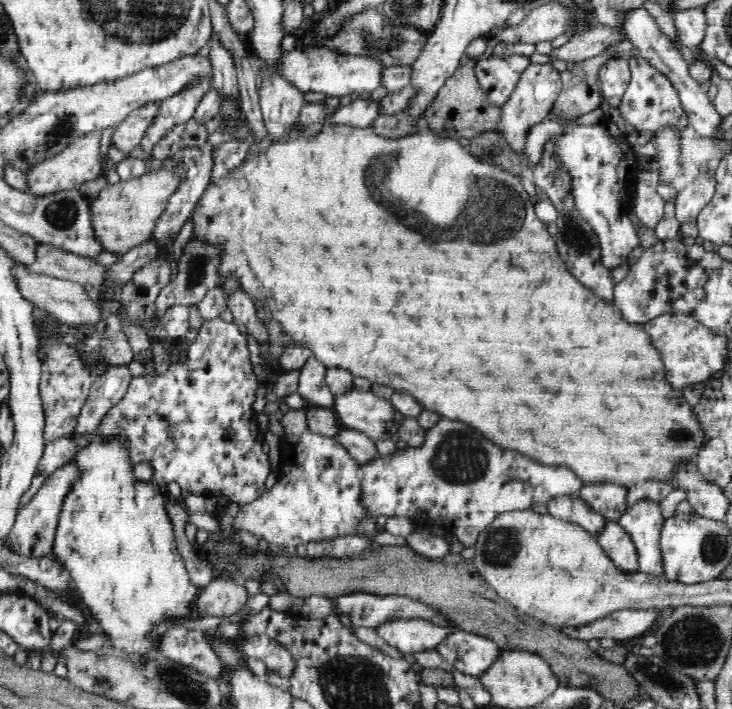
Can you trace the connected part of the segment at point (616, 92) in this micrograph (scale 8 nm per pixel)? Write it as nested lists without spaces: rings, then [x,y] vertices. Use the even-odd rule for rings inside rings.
[[[614,58],[603,64],[599,71],[599,86],[602,96],[622,96],[631,82],[629,60]]]

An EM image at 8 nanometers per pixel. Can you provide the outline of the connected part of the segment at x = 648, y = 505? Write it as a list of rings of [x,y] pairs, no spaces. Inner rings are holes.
[[[640,500],[636,506],[628,508],[618,520],[634,543],[639,570],[650,576],[664,575],[660,540],[663,522],[659,503],[647,500]]]

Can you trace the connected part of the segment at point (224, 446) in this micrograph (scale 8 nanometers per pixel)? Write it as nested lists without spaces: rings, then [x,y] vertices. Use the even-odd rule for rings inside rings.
[[[220,318],[210,319],[204,322],[204,324],[199,328],[197,337],[195,341],[189,346],[189,349],[183,353],[183,357],[180,360],[181,366],[174,363],[170,363],[170,367],[162,374],[147,374],[145,376],[138,376],[131,378],[129,382],[126,394],[113,406],[110,408],[106,415],[100,420],[100,424],[92,430],[92,432],[84,432],[82,436],[77,436],[73,431],[70,436],[62,436],[54,442],[48,443],[45,447],[44,457],[40,464],[38,464],[38,472],[42,475],[50,476],[56,468],[64,466],[64,464],[71,462],[77,458],[77,455],[89,448],[95,441],[106,441],[106,443],[112,443],[116,441],[116,437],[122,437],[122,443],[126,445],[128,449],[128,461],[132,465],[140,463],[148,463],[154,470],[154,476],[152,483],[159,486],[161,489],[166,489],[168,484],[176,482],[180,484],[182,489],[188,490],[194,496],[206,496],[213,495],[216,496],[222,493],[226,500],[229,500],[229,504],[236,503],[238,506],[244,506],[251,500],[262,496],[262,492],[266,492],[266,480],[269,474],[272,472],[270,465],[269,455],[262,450],[262,445],[265,440],[264,433],[258,432],[258,426],[254,424],[254,418],[256,414],[253,410],[252,404],[254,400],[258,398],[258,390],[260,390],[260,382],[256,379],[256,372],[254,372],[254,366],[252,362],[252,356],[250,356],[250,350],[246,347],[248,346],[247,334],[242,330],[242,327],[238,326],[236,323],[226,322]]]

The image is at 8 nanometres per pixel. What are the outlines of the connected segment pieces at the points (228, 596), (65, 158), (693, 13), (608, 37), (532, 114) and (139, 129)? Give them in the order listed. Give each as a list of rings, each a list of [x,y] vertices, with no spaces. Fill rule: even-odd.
[[[217,578],[200,590],[194,610],[200,617],[226,617],[238,613],[249,594],[243,583],[234,579]]]
[[[94,130],[86,136],[78,137],[57,156],[52,156],[30,167],[26,172],[26,193],[32,196],[52,196],[56,192],[78,189],[82,184],[96,180],[100,176],[102,131]]]
[[[697,7],[679,11],[673,17],[677,30],[677,44],[688,48],[699,46],[707,25],[704,8]]]
[[[599,24],[591,30],[580,32],[572,36],[566,44],[551,50],[549,57],[572,61],[574,63],[586,60],[600,54],[608,46],[618,46],[629,40],[626,33],[620,33],[620,29],[608,24]]]
[[[551,62],[544,65],[532,65],[518,82],[518,86],[512,96],[508,98],[508,102],[501,106],[500,120],[494,131],[504,138],[504,142],[508,144],[507,147],[516,156],[522,155],[522,158],[525,158],[524,150],[526,150],[526,142],[528,142],[528,132],[548,118],[562,88],[561,73],[553,68]]]
[[[150,102],[138,110],[134,110],[123,120],[112,132],[110,138],[111,146],[114,146],[120,154],[130,154],[134,148],[140,146],[140,140],[143,139],[143,133],[152,122],[160,102]]]

